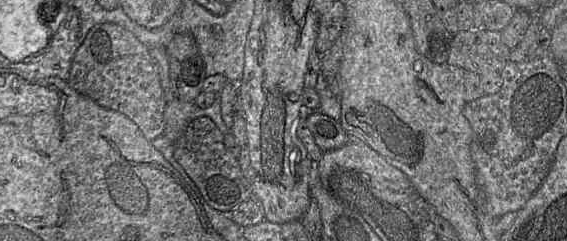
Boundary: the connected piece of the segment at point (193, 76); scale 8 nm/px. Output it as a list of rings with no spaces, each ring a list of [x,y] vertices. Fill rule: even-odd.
[[[189,32],[176,34],[166,47],[166,52],[175,98],[194,102],[207,77],[194,36]]]

